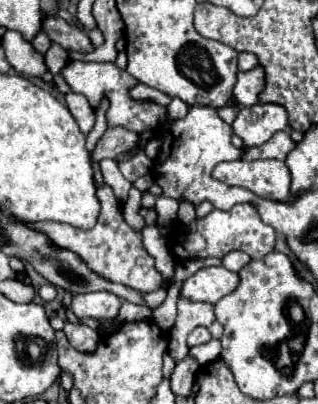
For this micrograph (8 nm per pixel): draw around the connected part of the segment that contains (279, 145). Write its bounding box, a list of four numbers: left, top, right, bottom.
[243,130,295,160]

